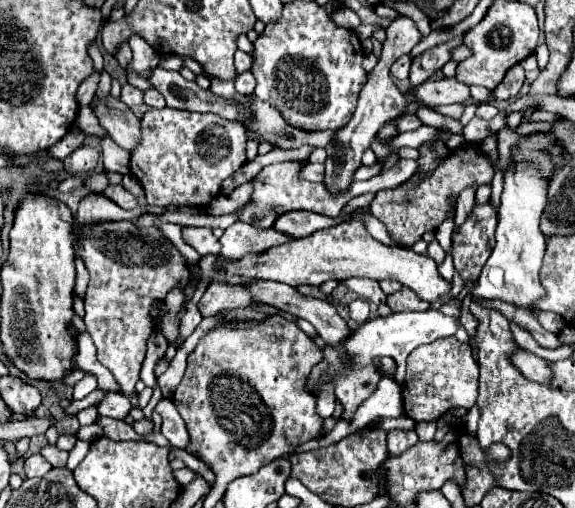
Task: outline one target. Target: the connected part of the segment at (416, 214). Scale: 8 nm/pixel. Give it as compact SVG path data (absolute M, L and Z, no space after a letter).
M502 128L496 134L496 150L498 150L498 160L496 164L490 160L490 156L480 148L480 144L470 144L464 142L458 150L450 152L450 156L446 156L438 168L434 168L434 172L426 178L420 178L418 174L414 174L410 180L406 180L404 184L390 188L390 190L380 190L372 204L370 204L370 212L388 228L390 238L396 244L402 244L406 248L410 248L412 244L416 244L418 240L422 240L422 236L426 232L436 232L438 226L454 216L456 212L456 202L458 196L464 188L478 188L482 184L490 184L496 168L500 168L502 172L510 170L510 162L512 162L512 150L514 146L526 136L510 130L510 128Z

